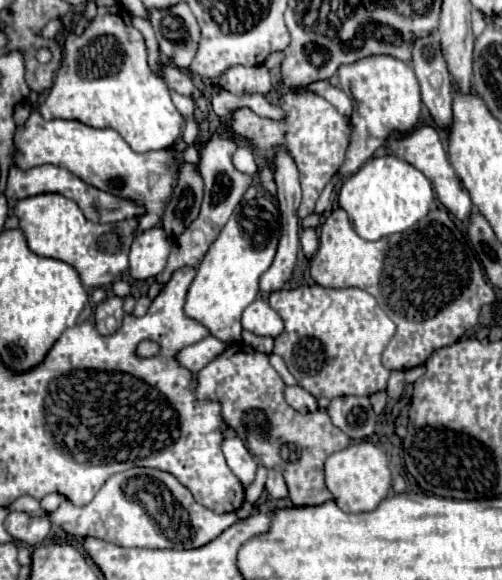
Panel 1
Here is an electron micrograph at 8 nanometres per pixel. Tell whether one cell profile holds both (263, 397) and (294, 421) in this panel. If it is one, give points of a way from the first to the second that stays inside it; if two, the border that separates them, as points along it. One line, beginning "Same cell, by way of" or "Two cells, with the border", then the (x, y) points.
Same cell, by way of (273, 419)

